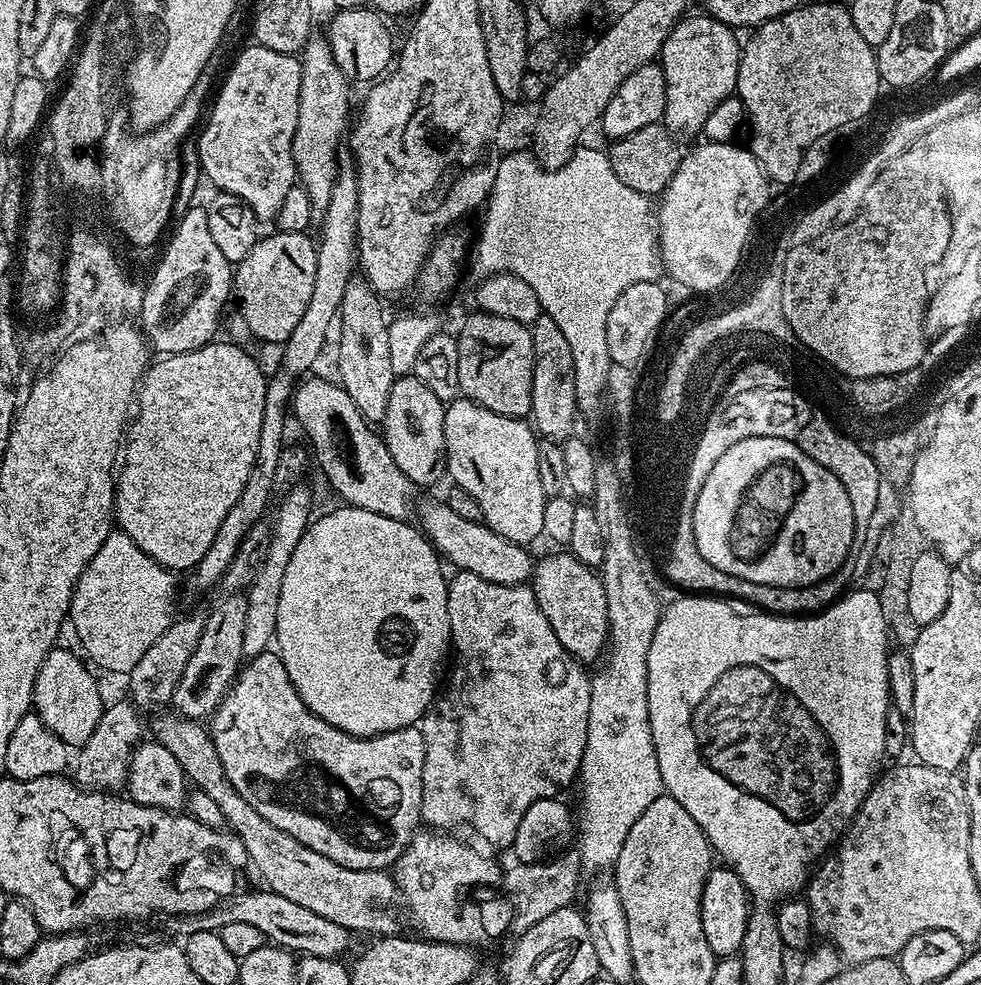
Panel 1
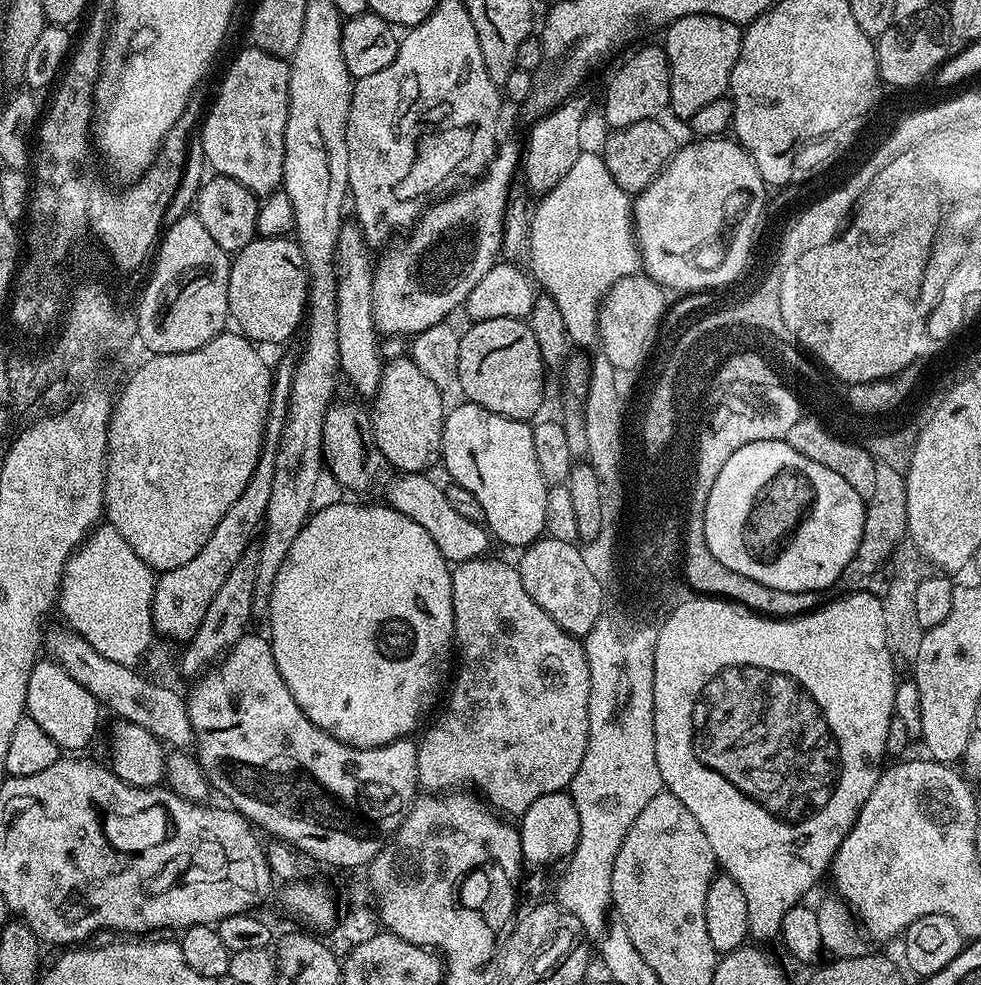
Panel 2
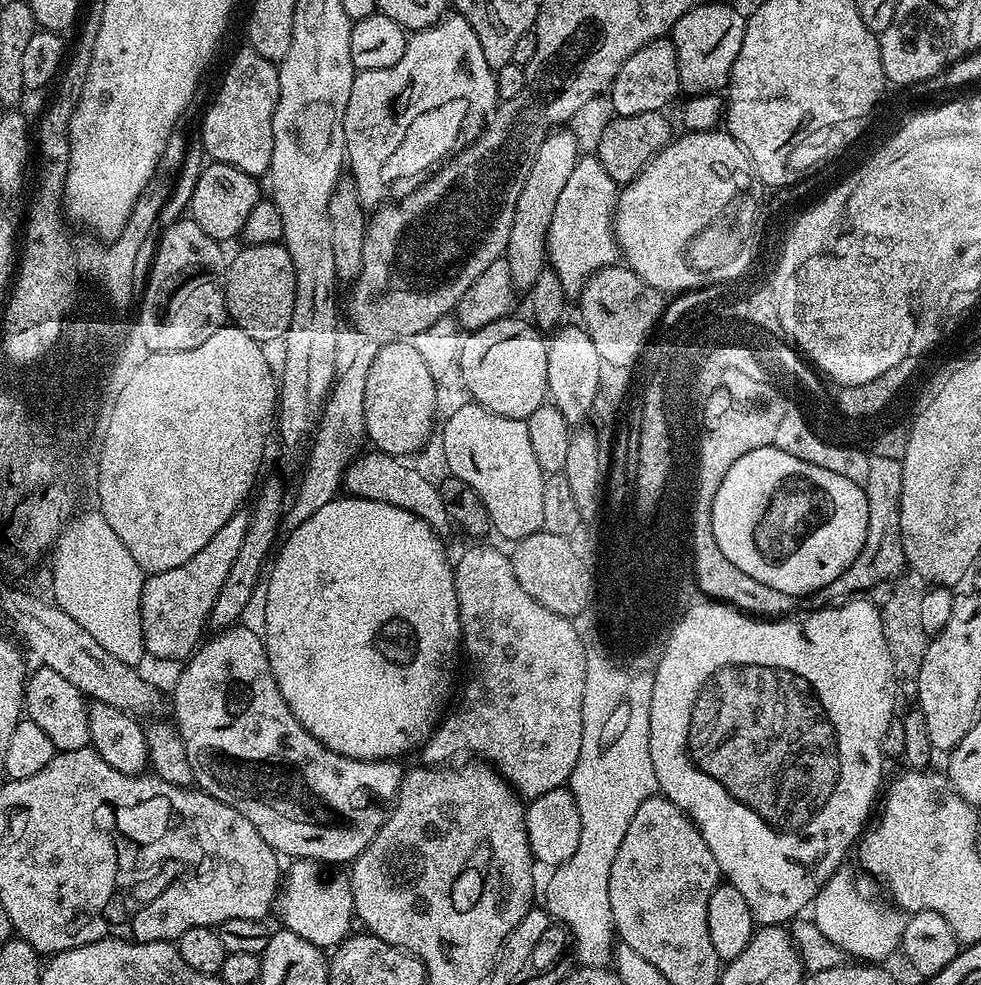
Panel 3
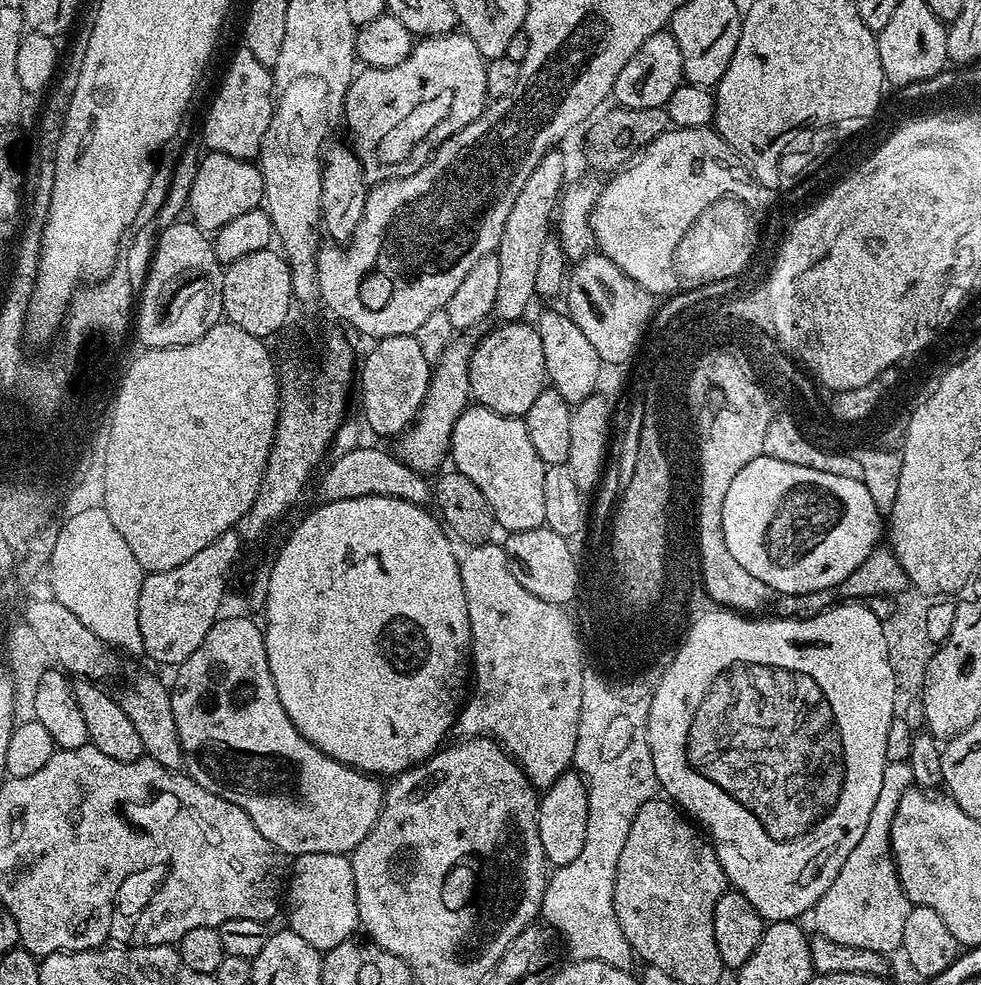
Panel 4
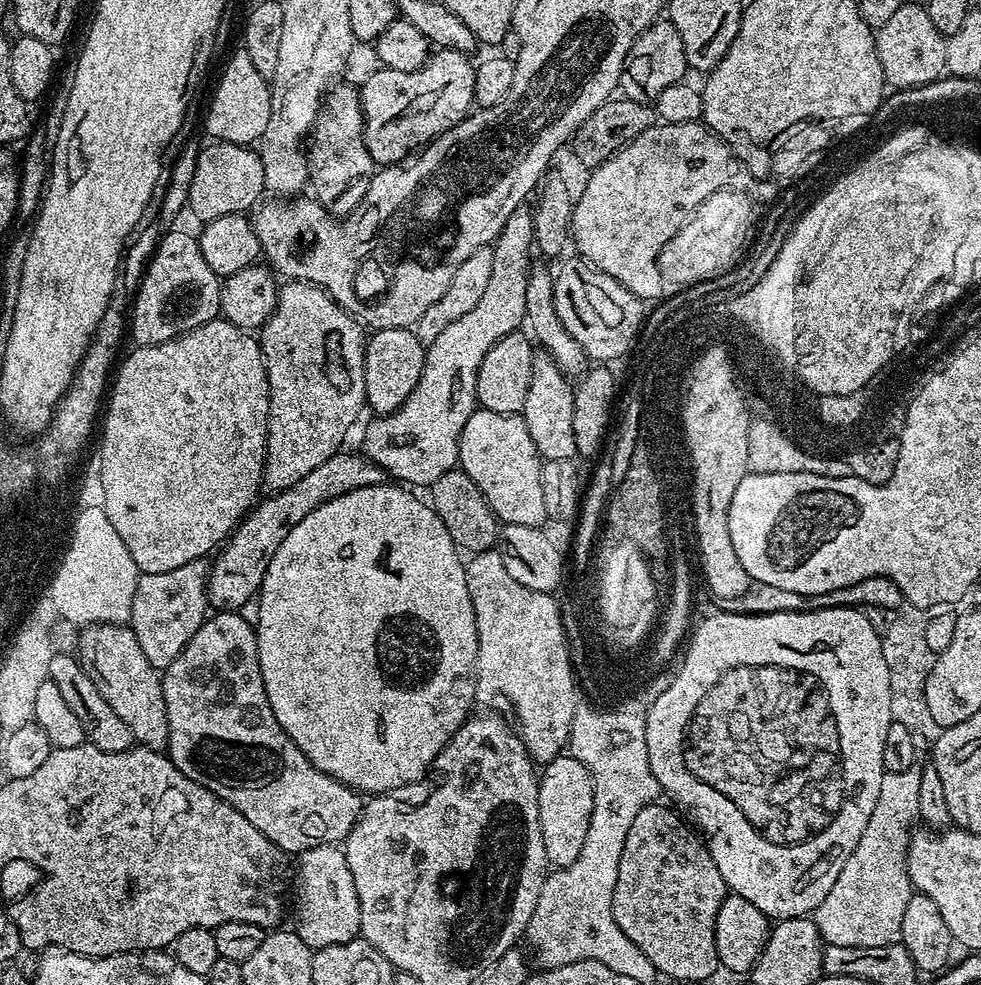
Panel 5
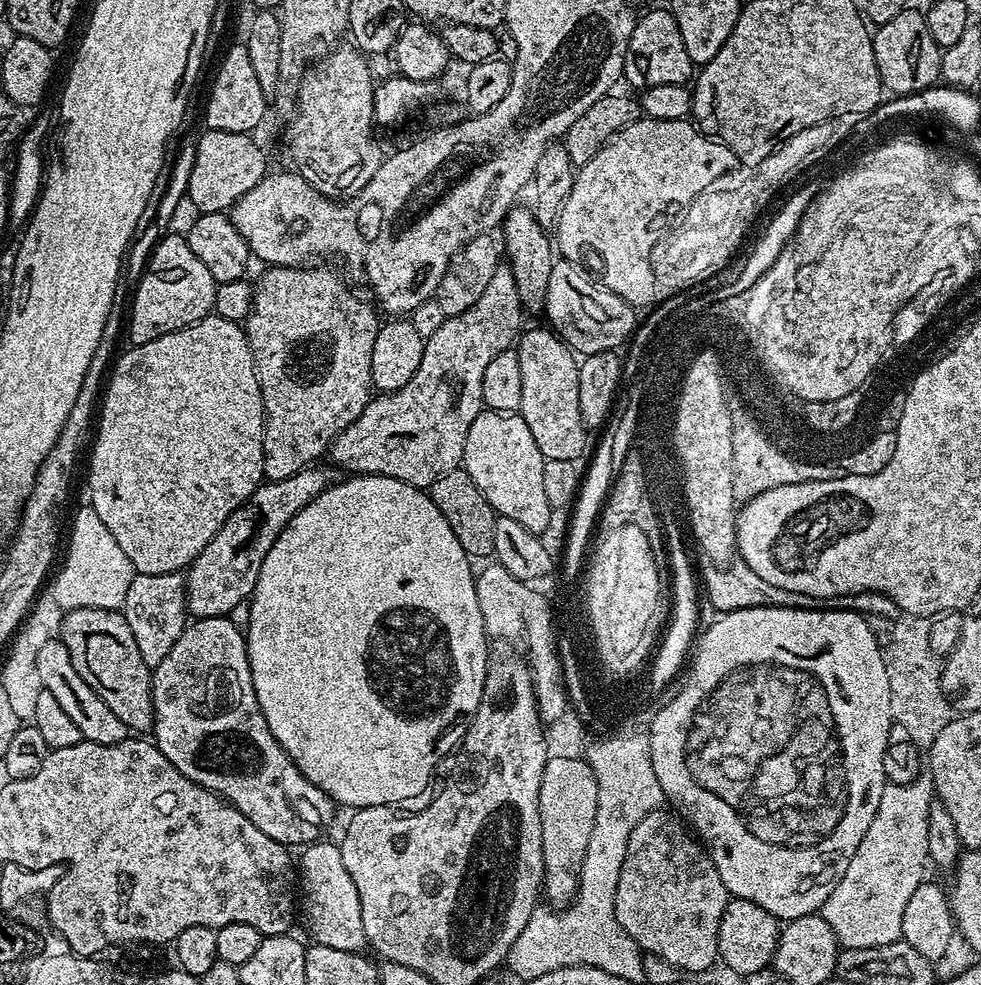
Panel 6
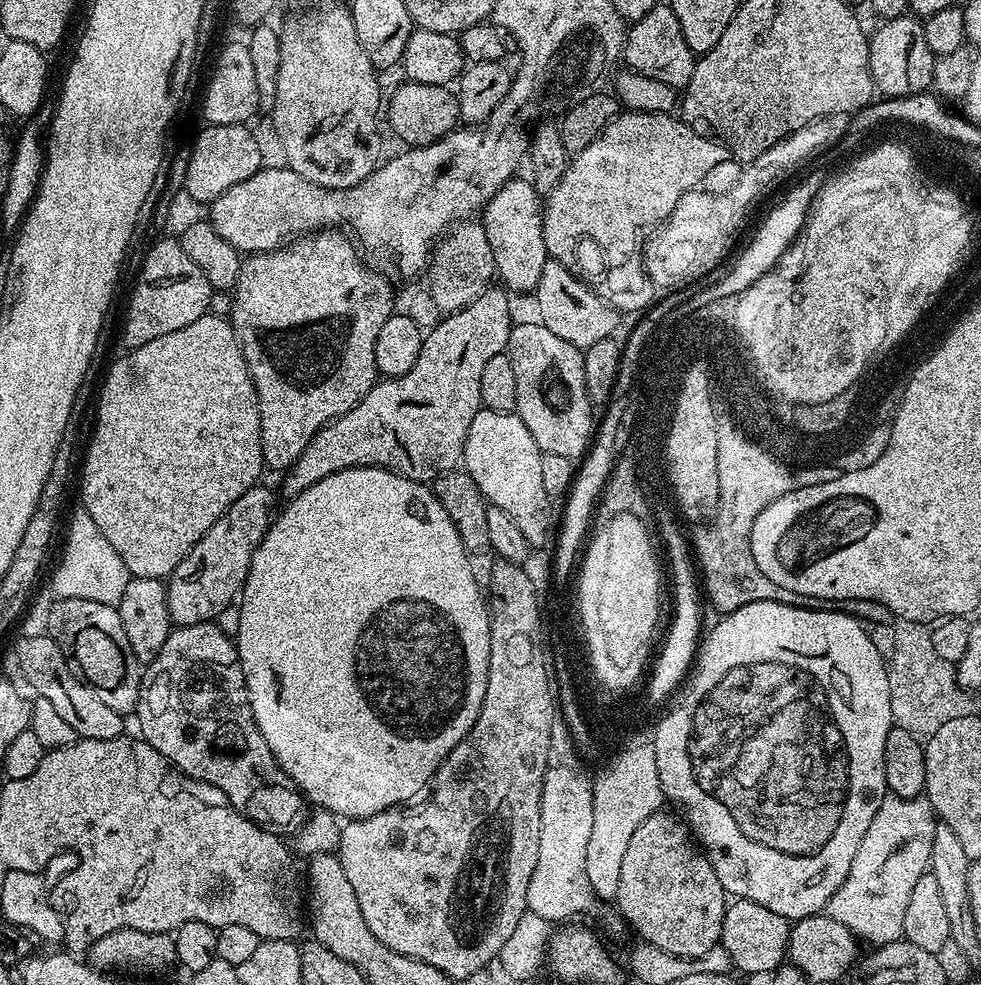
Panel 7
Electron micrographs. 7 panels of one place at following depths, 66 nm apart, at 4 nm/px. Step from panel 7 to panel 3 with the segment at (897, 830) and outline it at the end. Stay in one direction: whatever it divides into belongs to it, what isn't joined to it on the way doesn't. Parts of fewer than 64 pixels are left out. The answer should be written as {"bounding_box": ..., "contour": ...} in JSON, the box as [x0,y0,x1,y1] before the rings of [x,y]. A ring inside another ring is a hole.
{"bounding_box":[810,870,908,962],"contour":[[[837,870],[813,898],[810,918],[818,930],[822,930],[822,934],[834,942],[834,946],[844,951],[845,957],[860,962],[884,962],[887,956],[892,956],[895,952],[897,955],[908,916],[895,906],[879,904],[878,901],[863,896],[859,886],[852,881],[851,874],[844,871]]]}

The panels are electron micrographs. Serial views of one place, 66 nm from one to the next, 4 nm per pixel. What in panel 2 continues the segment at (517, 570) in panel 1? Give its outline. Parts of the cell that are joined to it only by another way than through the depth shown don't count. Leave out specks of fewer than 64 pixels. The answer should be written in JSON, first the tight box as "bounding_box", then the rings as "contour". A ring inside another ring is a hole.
{"bounding_box":[387,472,490,565],"contour":[[[423,472],[399,473],[395,477],[397,480],[392,481],[388,486],[387,507],[398,510],[398,514],[406,514],[410,522],[418,522],[418,526],[422,526],[422,530],[426,530],[430,538],[434,538],[434,546],[438,546],[444,559],[453,565],[467,560],[481,559],[487,553],[484,551],[488,548],[488,540],[490,541],[487,527],[470,518],[462,518],[462,514],[456,513],[450,507],[450,502],[446,502],[444,488],[436,485],[430,477],[431,475]]]}

